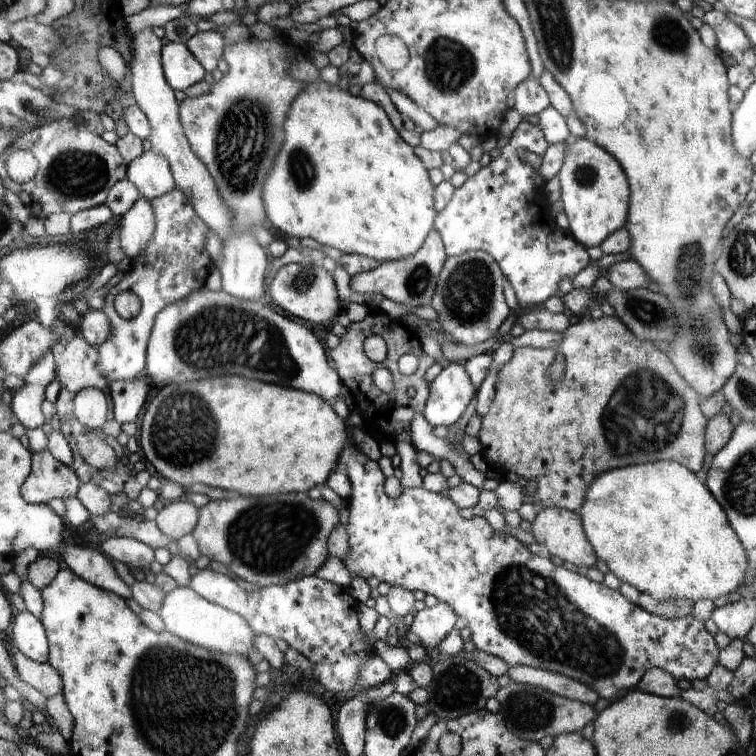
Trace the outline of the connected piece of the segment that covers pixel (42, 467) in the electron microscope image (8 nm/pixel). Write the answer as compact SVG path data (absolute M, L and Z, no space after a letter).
M48 449L31 454L31 471L20 488L30 504L45 504L52 498L72 498L82 484L74 469L58 462Z

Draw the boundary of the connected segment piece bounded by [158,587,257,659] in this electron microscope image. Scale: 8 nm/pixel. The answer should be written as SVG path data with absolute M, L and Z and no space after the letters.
M177 587L166 593L158 614L164 621L166 631L186 642L219 653L257 658L254 646L256 634L252 627L239 614L206 600L190 587Z

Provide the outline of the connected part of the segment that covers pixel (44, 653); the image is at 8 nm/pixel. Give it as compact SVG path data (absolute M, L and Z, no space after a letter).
M28 609L14 616L14 624L10 634L12 645L27 660L46 663L49 657L49 642L46 631L39 618Z

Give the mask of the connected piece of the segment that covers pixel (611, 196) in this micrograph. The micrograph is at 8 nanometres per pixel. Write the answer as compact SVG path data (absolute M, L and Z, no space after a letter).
M587 137L568 142L558 174L560 200L568 218L570 236L585 247L600 246L610 234L624 228L630 188L624 170L614 156Z

